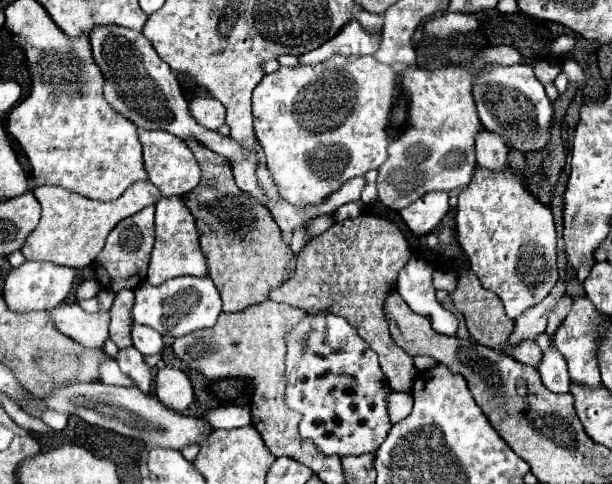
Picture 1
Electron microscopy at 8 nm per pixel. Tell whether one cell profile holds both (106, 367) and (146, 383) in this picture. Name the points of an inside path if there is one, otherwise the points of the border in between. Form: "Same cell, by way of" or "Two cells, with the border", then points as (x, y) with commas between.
Two cells, with the border (115, 358), (122, 373), (132, 379), (136, 386)

